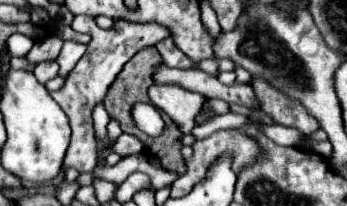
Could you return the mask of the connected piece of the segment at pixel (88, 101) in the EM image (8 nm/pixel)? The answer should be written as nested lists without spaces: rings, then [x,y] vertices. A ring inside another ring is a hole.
[[[75,16],[71,22],[71,28],[75,32],[89,34],[91,42],[87,44],[85,56],[79,60],[79,64],[67,76],[65,86],[61,90],[49,92],[49,94],[61,106],[61,110],[69,116],[71,130],[73,130],[63,168],[77,168],[79,172],[93,172],[97,166],[97,138],[95,138],[93,120],[91,120],[93,108],[99,102],[103,102],[103,98],[105,98],[109,86],[113,84],[113,80],[117,78],[117,74],[139,50],[159,44],[161,40],[171,36],[171,32],[169,32],[169,28],[165,28],[161,24],[131,24],[131,22],[115,22],[115,26],[111,30],[103,30],[95,24],[93,18],[85,18],[85,16]]]

